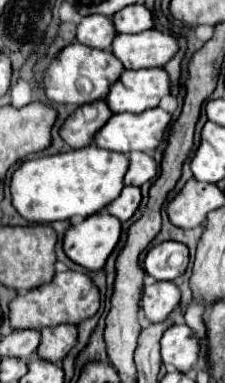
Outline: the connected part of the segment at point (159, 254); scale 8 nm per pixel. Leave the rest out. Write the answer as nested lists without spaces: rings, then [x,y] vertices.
[[[161,242],[147,252],[143,268],[155,280],[175,280],[189,264],[189,250],[181,242]]]

